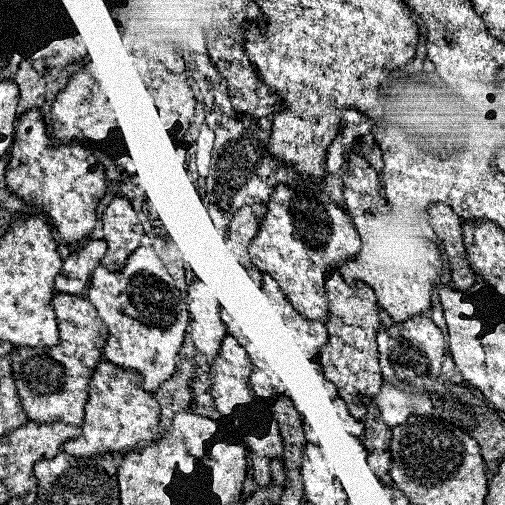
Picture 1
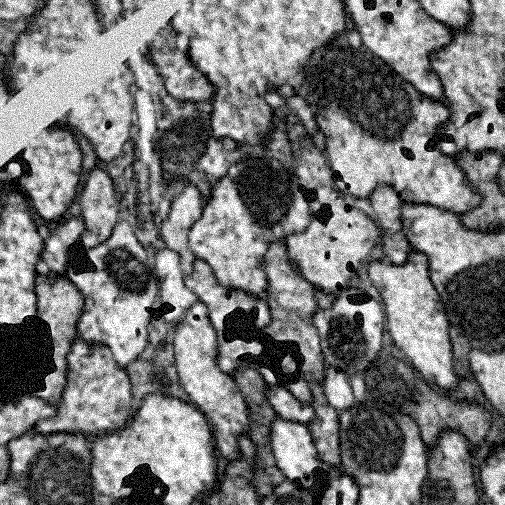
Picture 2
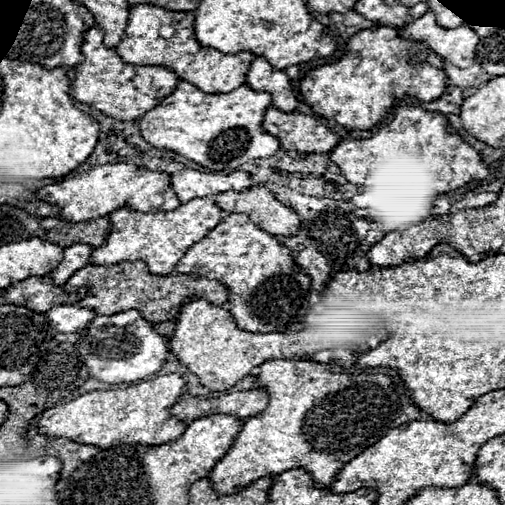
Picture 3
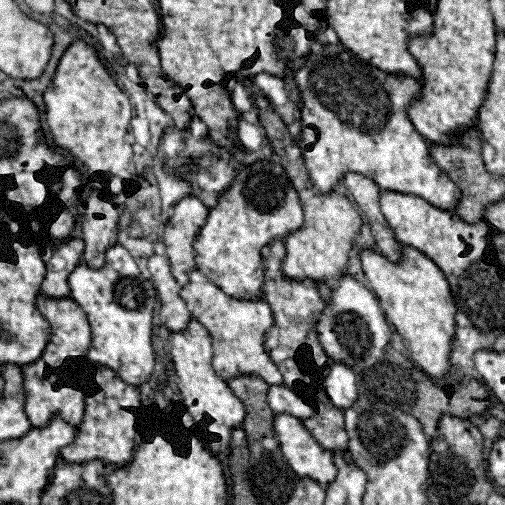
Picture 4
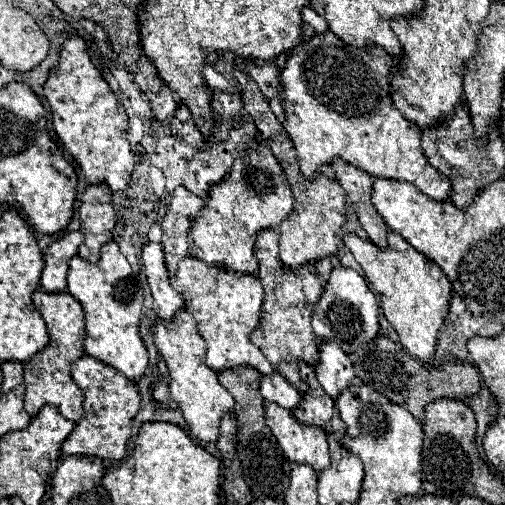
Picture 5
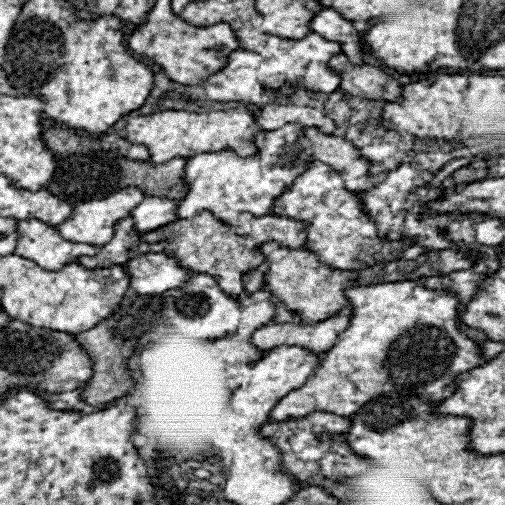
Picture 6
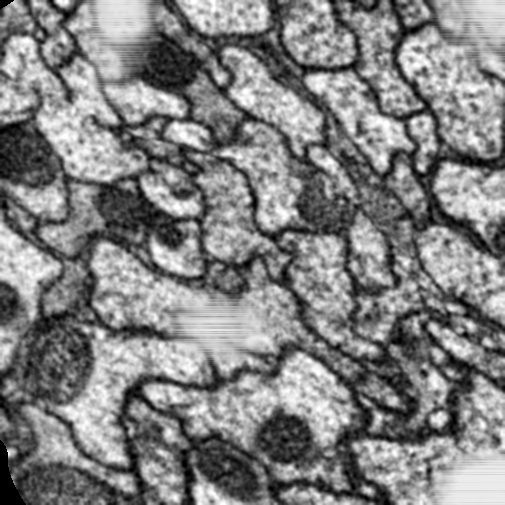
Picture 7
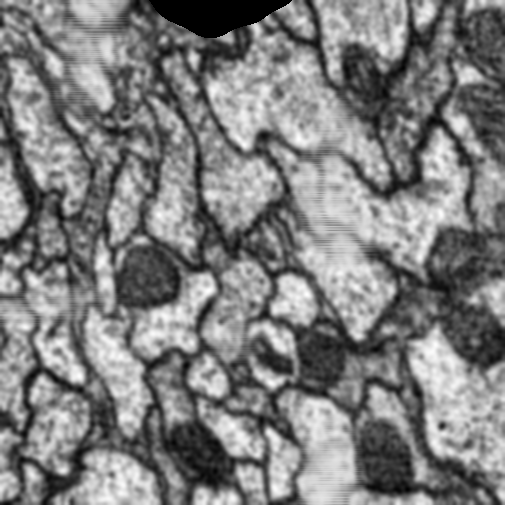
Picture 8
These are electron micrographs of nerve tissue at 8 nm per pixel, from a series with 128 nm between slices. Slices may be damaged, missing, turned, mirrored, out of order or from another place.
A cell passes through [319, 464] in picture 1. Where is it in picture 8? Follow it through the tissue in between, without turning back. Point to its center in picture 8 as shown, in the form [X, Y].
[240, 435]

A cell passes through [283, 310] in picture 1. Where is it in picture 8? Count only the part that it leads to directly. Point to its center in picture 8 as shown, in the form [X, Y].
[168, 297]

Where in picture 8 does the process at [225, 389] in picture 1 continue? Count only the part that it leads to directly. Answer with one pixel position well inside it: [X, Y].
[104, 340]

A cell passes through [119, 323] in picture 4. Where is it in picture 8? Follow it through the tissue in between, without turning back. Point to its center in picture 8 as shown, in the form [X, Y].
[48, 294]

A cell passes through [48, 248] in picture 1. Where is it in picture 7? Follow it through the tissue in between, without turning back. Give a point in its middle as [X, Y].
[469, 105]

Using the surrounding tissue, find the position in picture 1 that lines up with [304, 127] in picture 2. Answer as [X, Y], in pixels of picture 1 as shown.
[355, 136]

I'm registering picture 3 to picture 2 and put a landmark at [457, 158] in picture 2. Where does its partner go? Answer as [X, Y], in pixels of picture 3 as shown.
[256, 490]

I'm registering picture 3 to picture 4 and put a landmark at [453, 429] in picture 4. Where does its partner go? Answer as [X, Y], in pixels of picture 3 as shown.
[9, 410]

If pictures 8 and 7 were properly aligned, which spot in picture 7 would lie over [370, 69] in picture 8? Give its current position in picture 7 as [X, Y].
[236, 498]

